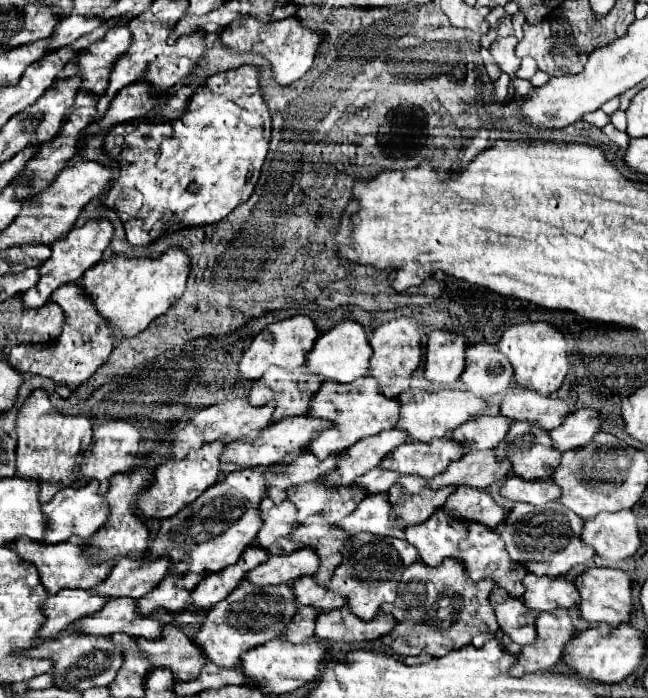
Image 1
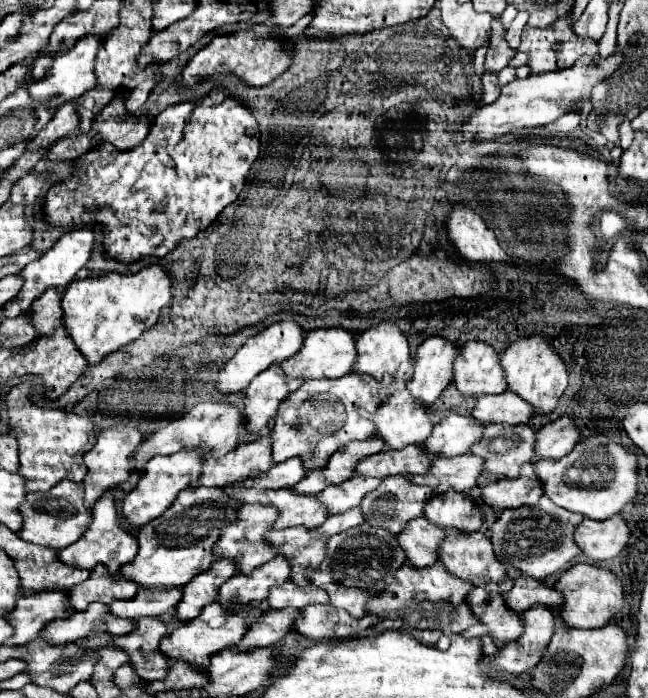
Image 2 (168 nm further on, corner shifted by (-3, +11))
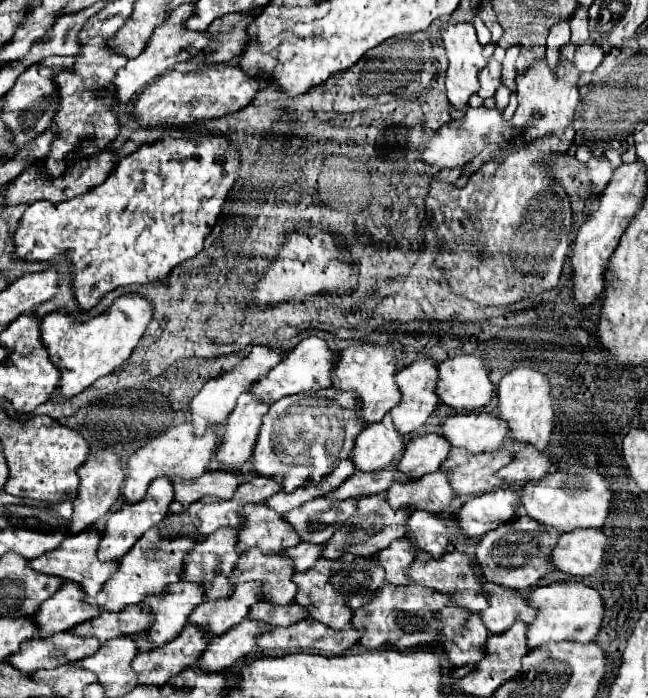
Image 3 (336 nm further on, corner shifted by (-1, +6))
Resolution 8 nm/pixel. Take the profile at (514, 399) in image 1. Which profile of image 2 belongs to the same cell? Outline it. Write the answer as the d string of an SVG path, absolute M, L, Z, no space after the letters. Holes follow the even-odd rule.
M503 392L495 396L479 396L471 416L479 424L527 424L533 416L533 408L515 396L515 392Z

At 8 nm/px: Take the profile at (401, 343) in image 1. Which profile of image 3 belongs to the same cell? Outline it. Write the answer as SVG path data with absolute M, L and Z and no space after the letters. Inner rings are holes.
M363 343L357 347L347 347L345 351L341 351L339 361L333 369L333 387L347 391L353 389L357 391L359 399L361 399L361 409L359 415L365 423L377 423L383 419L383 415L393 409L399 401L401 401L401 389L395 383L395 373L397 373L397 365L395 365L395 353L379 343Z

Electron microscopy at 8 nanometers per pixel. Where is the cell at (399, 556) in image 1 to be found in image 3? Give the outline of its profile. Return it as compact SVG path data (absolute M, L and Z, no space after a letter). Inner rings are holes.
M345 551L339 559L319 557L309 571L295 573L293 581L299 585L295 603L309 607L311 617L329 625L331 629L347 629L351 627L353 617L349 615L349 609L359 607L359 601L363 605L373 597L373 593L377 593L379 587L385 585L385 571L373 557L361 557Z

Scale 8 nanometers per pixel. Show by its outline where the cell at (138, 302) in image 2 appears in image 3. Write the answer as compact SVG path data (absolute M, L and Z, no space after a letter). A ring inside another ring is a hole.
M125 293L117 297L105 313L91 317L83 323L75 321L73 315L69 315L65 309L47 313L41 319L41 341L43 345L47 345L51 361L59 369L61 367L67 369L61 371L61 383L59 383L61 395L69 399L87 389L89 385L93 385L95 379L121 367L129 359L139 339L143 337L147 325L151 323L151 317L153 317L153 303L137 293Z

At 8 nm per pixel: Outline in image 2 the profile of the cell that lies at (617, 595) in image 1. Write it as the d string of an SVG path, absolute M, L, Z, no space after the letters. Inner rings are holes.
M575 564L573 568L569 568L559 576L553 588L563 594L559 616L567 624L567 628L603 628L613 622L613 616L623 606L621 580L613 572L597 566Z

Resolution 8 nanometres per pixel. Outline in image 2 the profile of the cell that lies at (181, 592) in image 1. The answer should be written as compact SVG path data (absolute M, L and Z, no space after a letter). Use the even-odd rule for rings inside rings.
M139 588L137 596L131 600L117 600L109 606L109 612L119 618L137 620L141 616L157 618L165 612L171 612L181 598L181 588L171 590L145 590Z

